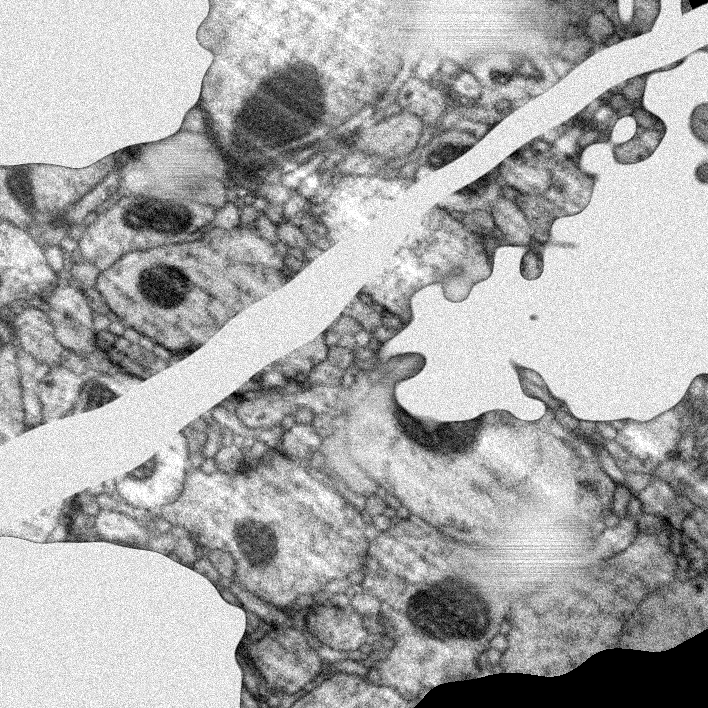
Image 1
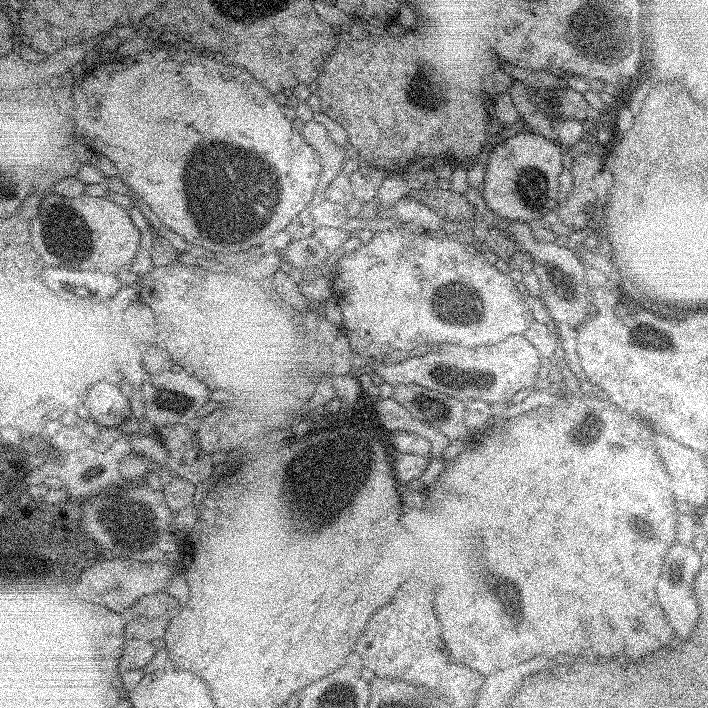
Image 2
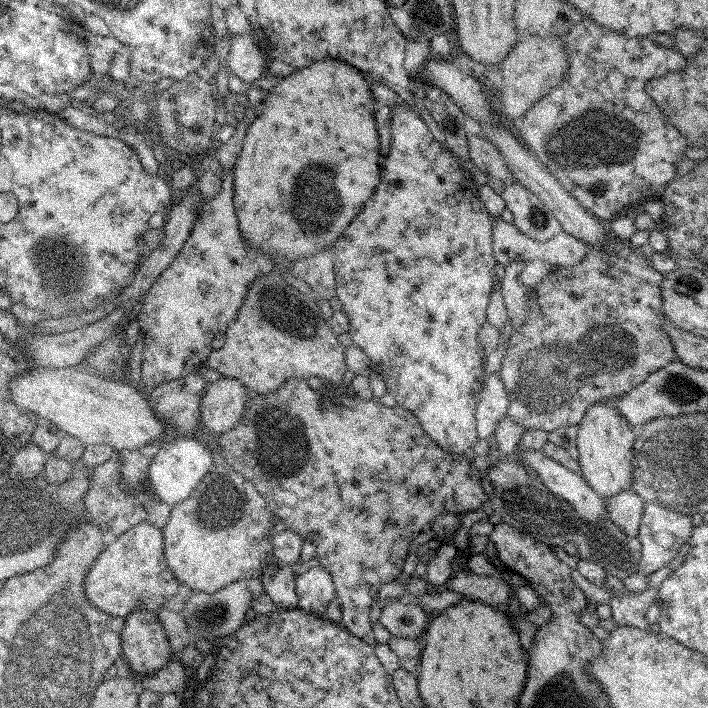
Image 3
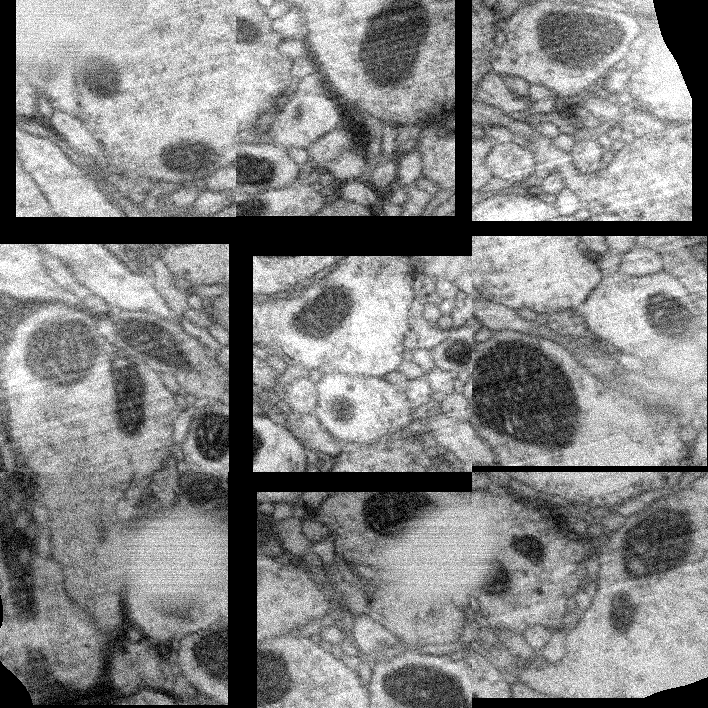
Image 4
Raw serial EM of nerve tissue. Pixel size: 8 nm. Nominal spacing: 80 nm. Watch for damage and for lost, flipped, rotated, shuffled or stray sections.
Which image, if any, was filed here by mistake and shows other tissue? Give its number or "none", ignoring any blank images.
3

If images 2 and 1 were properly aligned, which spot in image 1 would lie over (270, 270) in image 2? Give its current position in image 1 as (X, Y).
(384, 334)

